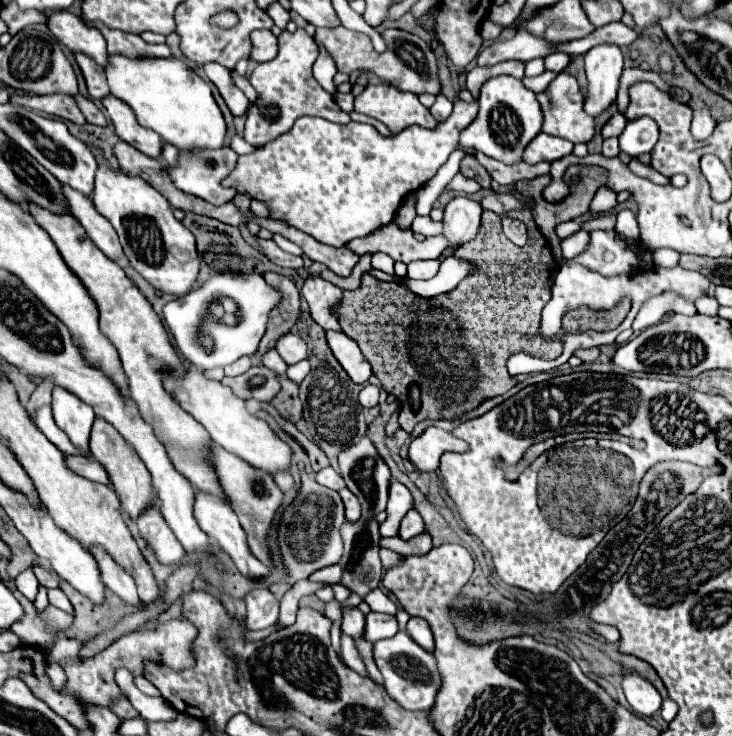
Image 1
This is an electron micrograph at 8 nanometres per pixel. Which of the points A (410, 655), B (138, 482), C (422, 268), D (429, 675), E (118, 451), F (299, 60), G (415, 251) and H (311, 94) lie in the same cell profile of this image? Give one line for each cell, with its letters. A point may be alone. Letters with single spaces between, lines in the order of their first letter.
A D
B E
C
F H
G

